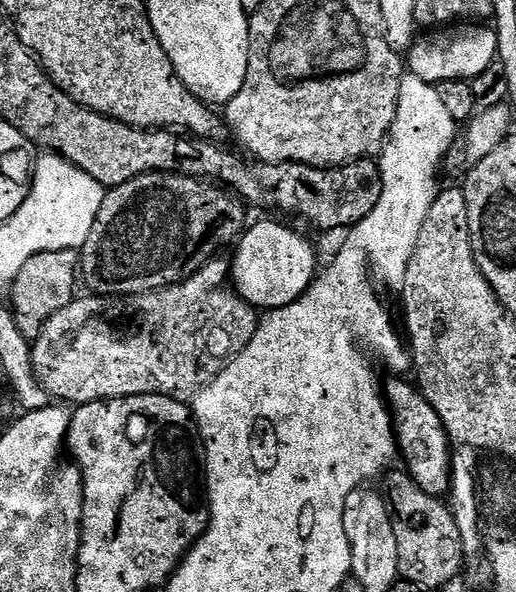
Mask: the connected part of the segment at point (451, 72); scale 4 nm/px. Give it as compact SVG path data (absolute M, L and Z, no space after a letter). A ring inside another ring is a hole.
M446 25L424 35L423 39L415 38L408 52L408 71L426 83L437 85L449 79L475 79L498 58L498 33L490 25Z

